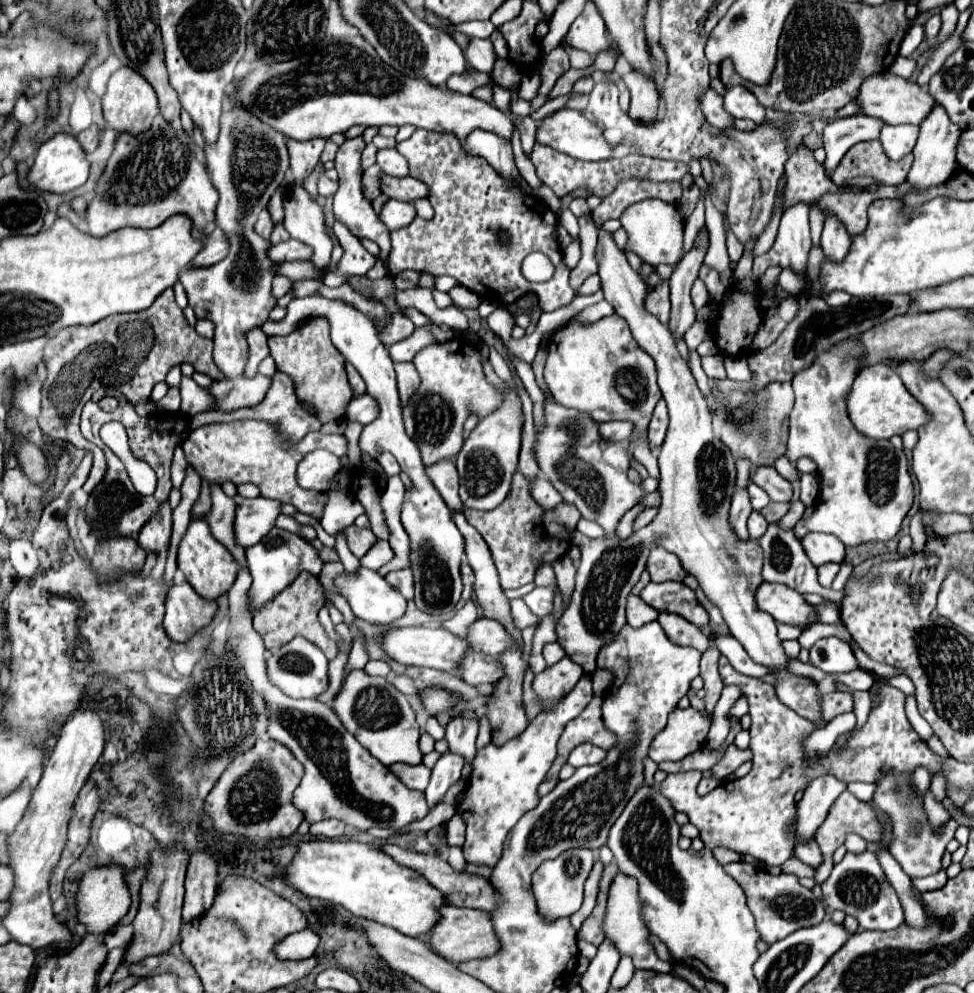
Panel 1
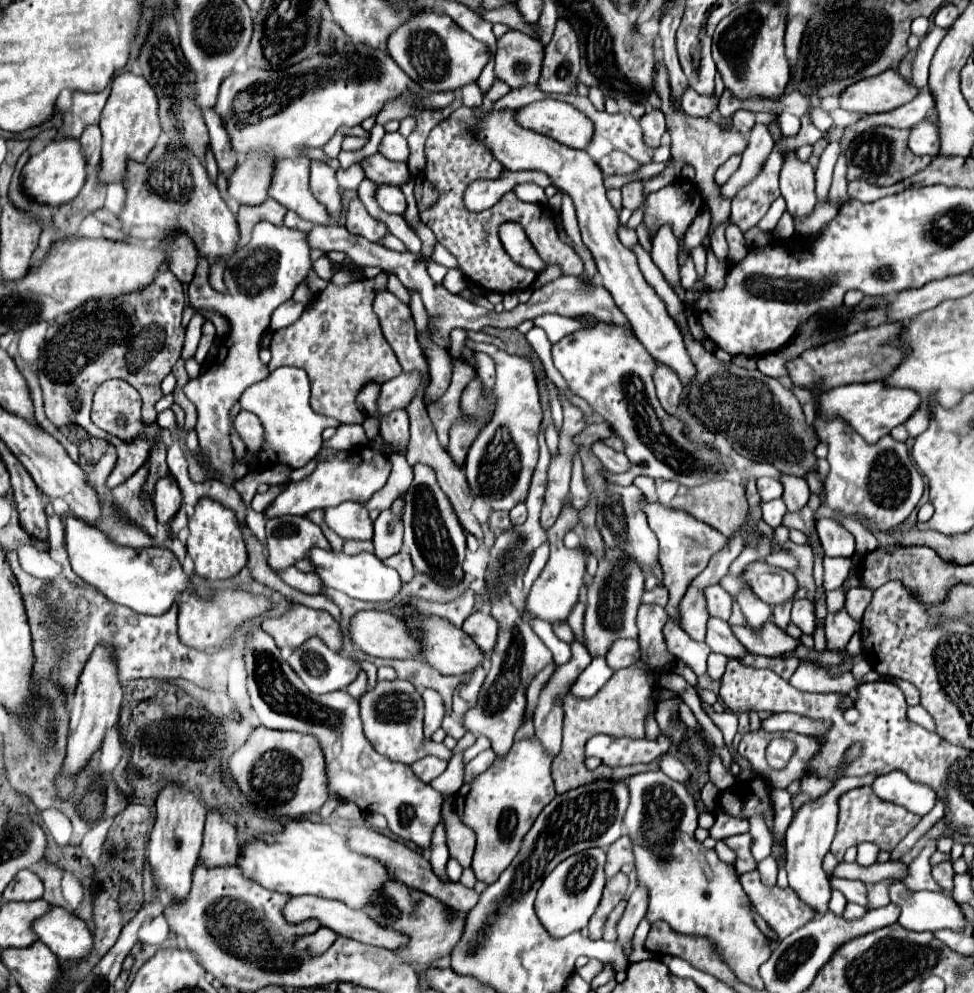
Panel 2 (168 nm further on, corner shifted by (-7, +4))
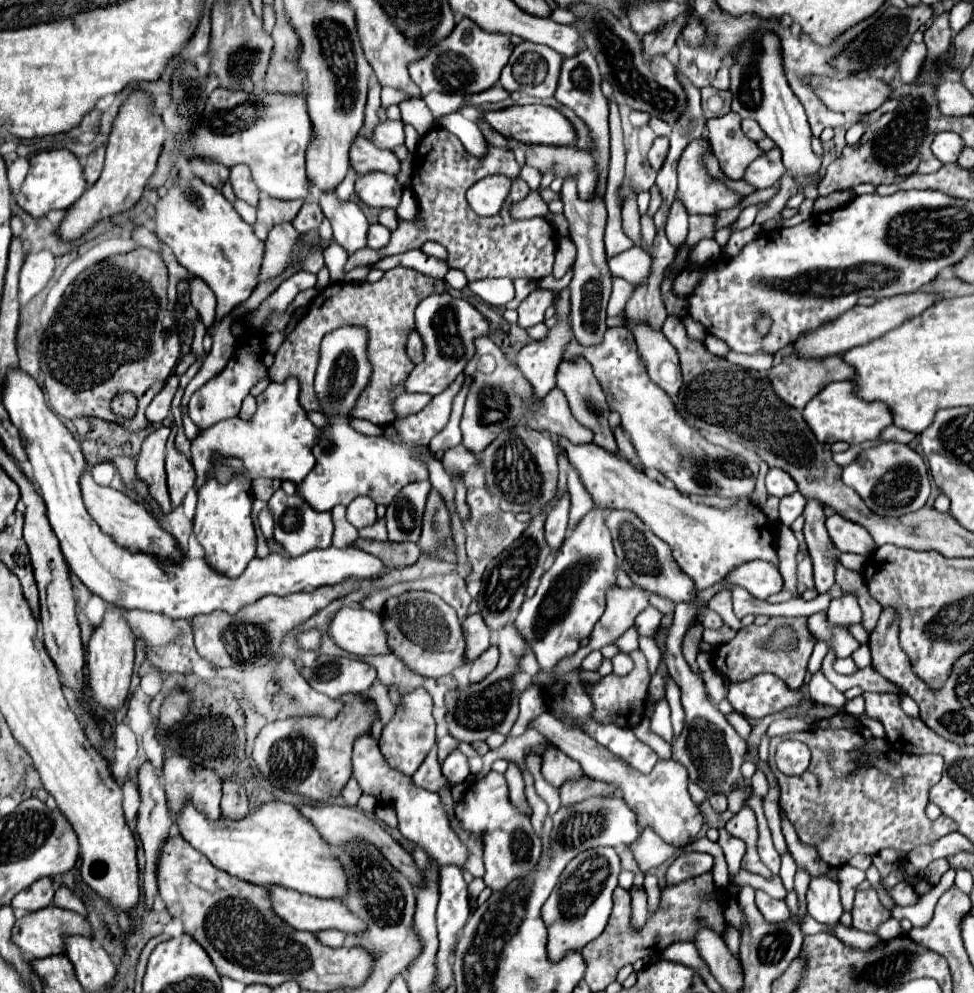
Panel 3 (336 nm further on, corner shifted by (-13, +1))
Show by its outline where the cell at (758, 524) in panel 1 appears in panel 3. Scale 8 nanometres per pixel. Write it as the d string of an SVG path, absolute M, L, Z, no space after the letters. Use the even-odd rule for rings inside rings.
M793 492L785 498L781 498L781 502L779 502L779 522L783 526L791 526L793 520L797 516L801 516L803 506L805 506L805 496L801 496L801 492Z

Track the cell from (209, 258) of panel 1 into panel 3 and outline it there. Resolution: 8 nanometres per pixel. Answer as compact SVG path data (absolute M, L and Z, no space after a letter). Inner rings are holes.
M263 198L257 206L257 222L253 224L253 230L257 238L265 240L267 232L281 222L291 222L293 216L297 216L299 208L303 206L301 200L277 200L277 198Z

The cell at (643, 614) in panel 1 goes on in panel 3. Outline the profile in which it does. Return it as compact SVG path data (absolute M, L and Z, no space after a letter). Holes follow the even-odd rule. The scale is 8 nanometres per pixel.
M653 606L645 608L645 612L641 612L641 614L635 618L635 628L637 628L639 636L655 638L657 630L659 630L661 618L663 618L663 614L661 614L657 608L653 608Z

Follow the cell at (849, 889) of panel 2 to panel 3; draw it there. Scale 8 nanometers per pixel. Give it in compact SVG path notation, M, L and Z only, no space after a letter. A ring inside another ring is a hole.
M949 868L949 870L941 876L941 880L939 880L927 894L923 894L923 896L919 898L917 904L905 906L905 908L893 906L893 908L889 910L891 916L897 918L897 920L907 918L907 920L913 922L913 926L925 926L925 924L933 918L933 908L935 908L939 896L953 884L953 880L955 880L955 868Z

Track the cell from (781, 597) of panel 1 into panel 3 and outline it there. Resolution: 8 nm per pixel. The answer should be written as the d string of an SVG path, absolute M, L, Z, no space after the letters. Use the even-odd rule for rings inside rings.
M753 560L749 564L741 564L741 568L735 568L729 574L729 578L733 580L735 586L743 586L749 594L761 600L783 590L783 578L779 568L775 568L775 564L765 560Z

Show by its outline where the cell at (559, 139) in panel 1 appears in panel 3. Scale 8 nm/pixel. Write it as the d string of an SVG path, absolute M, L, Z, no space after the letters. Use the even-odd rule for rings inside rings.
M509 106L505 110L481 112L481 118L487 120L503 136L511 136L521 144L553 144L553 146L573 146L577 142L577 132L573 124L551 106Z

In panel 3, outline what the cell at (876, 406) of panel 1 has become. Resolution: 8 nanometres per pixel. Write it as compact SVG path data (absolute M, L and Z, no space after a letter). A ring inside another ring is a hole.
M833 382L821 390L803 410L803 416L821 442L847 442L861 444L865 440L877 440L881 432L893 424L893 414L883 402L865 402L857 396L853 382Z

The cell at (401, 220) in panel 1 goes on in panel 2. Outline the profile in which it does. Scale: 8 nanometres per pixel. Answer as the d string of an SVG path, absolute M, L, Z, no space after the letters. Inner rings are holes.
M379 185L377 191L375 191L375 199L377 199L379 207L387 213L403 215L405 209L407 209L403 191L399 187L393 187L393 185Z

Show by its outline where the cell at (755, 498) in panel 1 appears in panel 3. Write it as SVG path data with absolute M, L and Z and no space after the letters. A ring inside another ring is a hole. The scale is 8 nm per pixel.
M771 468L765 476L765 486L767 486L767 492L771 496L777 496L777 498L783 498L783 496L789 496L797 490L797 484L793 482L793 478L789 474L785 474L783 470L775 470Z

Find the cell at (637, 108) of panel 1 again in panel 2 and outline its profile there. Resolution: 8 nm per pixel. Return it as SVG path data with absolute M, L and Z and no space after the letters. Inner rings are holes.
M649 111L647 115L641 117L641 129L643 129L643 141L647 147L659 147L661 145L661 137L667 131L665 125L665 117L661 111Z

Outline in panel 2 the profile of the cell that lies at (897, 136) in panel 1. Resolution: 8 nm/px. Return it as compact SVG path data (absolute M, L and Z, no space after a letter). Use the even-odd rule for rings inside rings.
M923 119L909 135L909 149L917 155L939 155L939 129L937 125Z

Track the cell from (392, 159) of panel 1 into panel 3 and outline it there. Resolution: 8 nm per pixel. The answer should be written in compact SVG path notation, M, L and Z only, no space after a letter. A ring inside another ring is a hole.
M385 120L375 128L373 134L373 144L381 150L393 150L395 146L405 144L405 132L403 132L403 122L393 122Z

